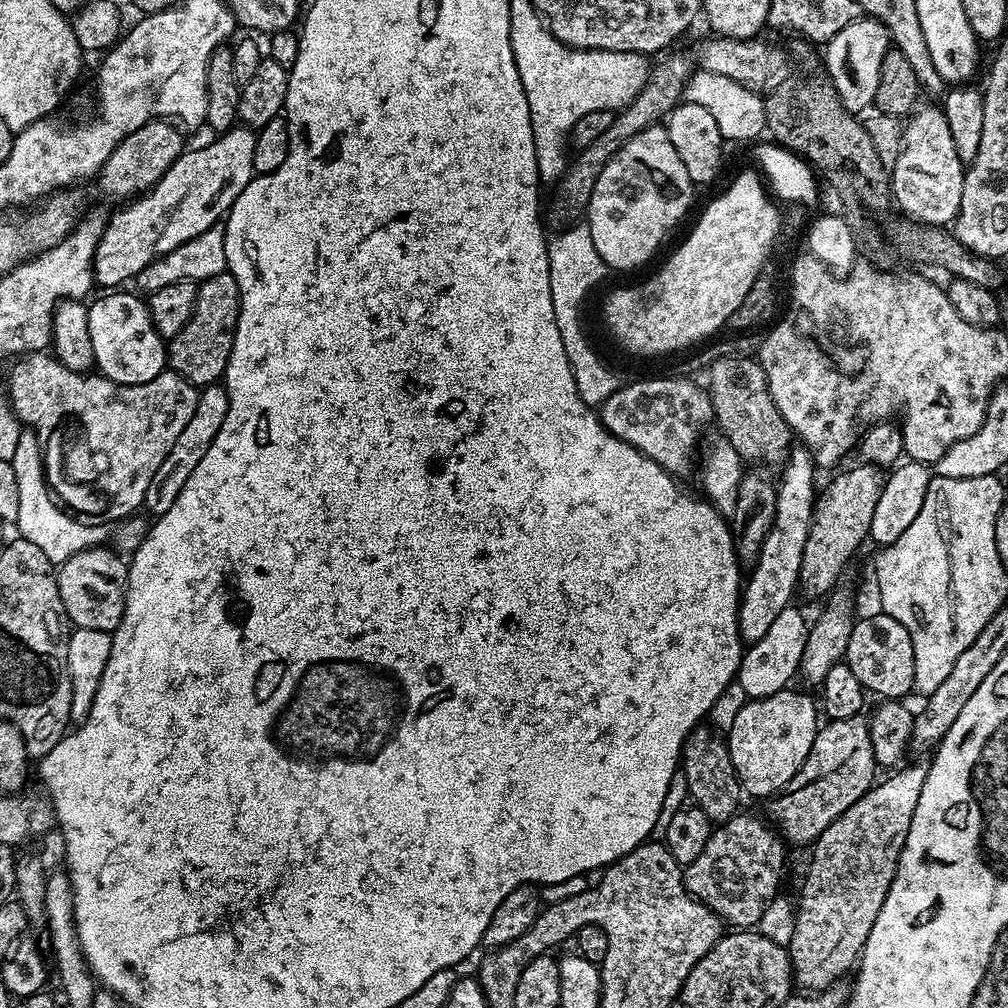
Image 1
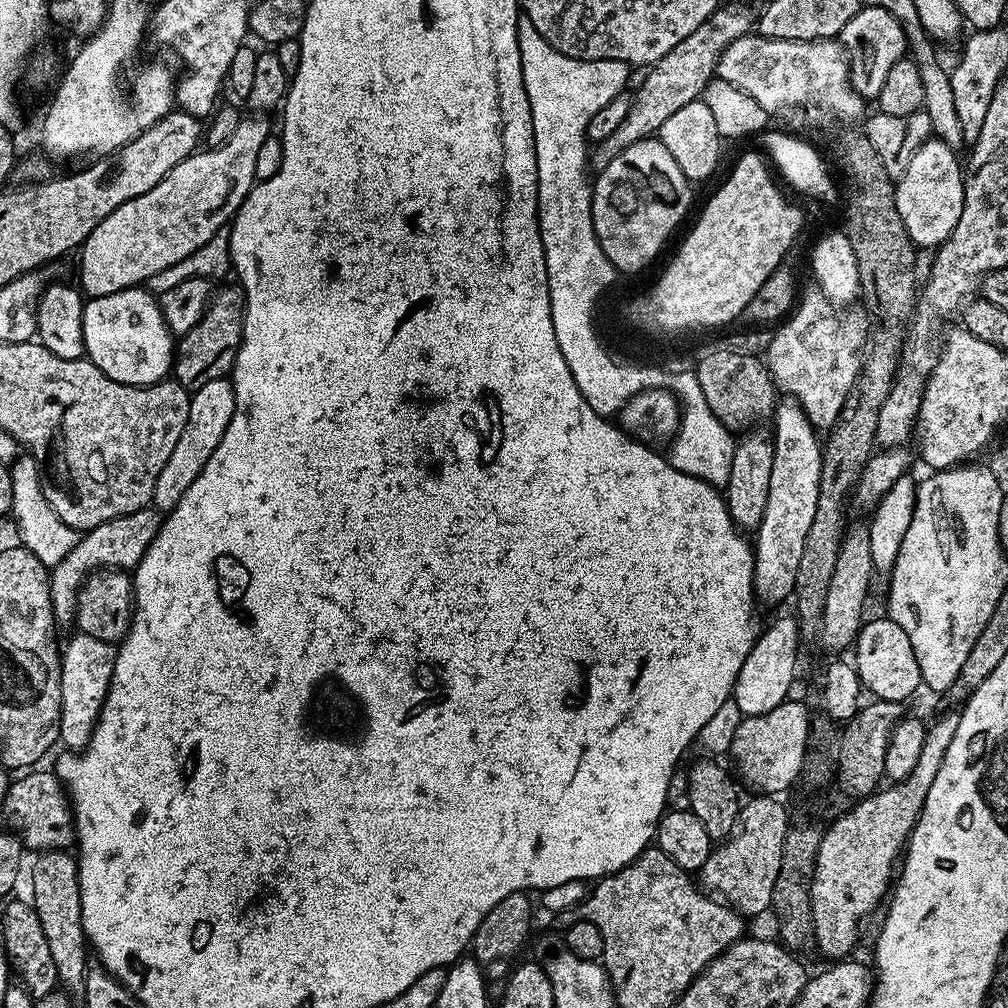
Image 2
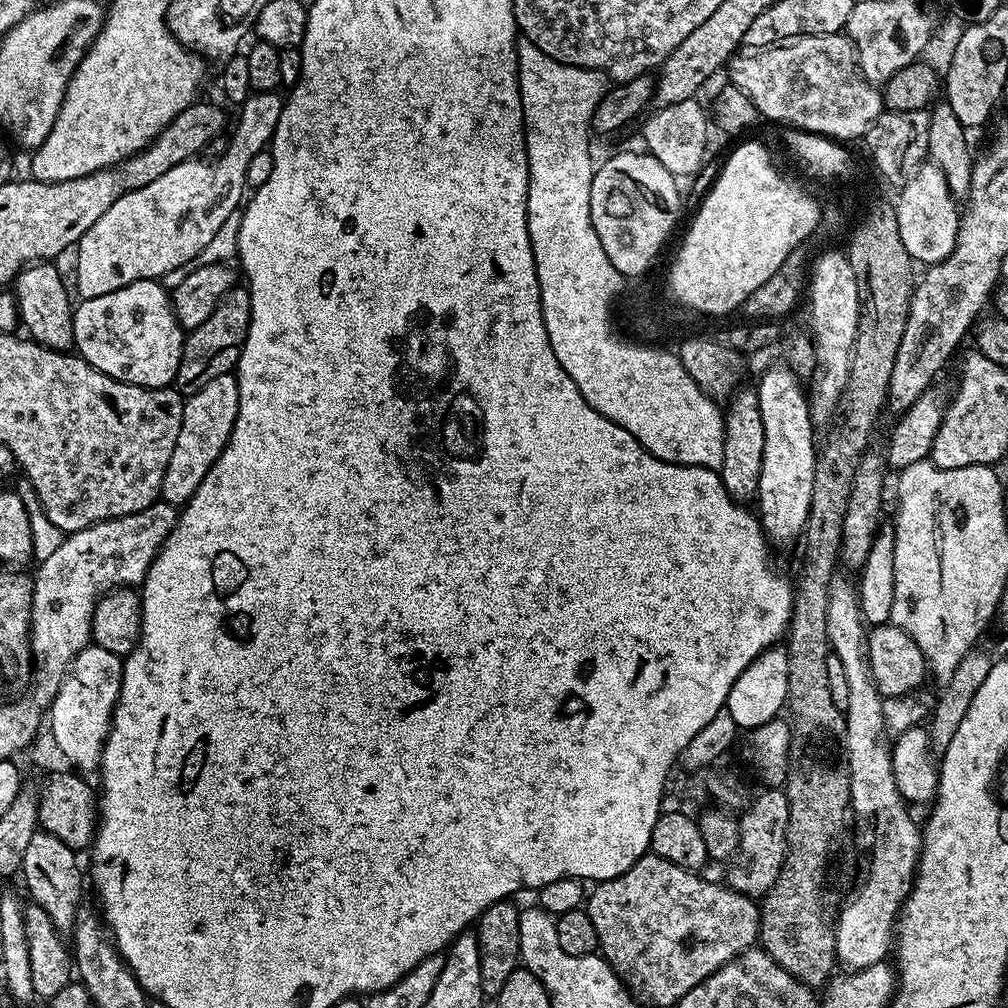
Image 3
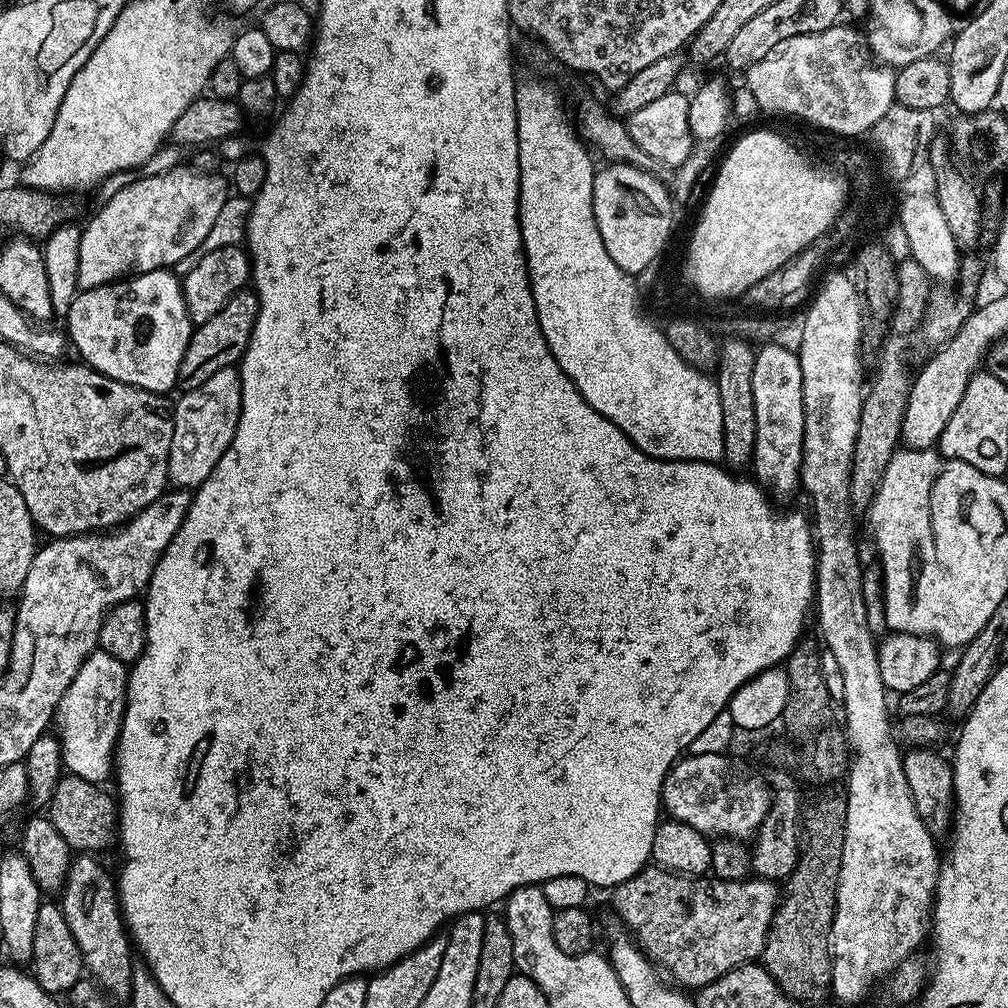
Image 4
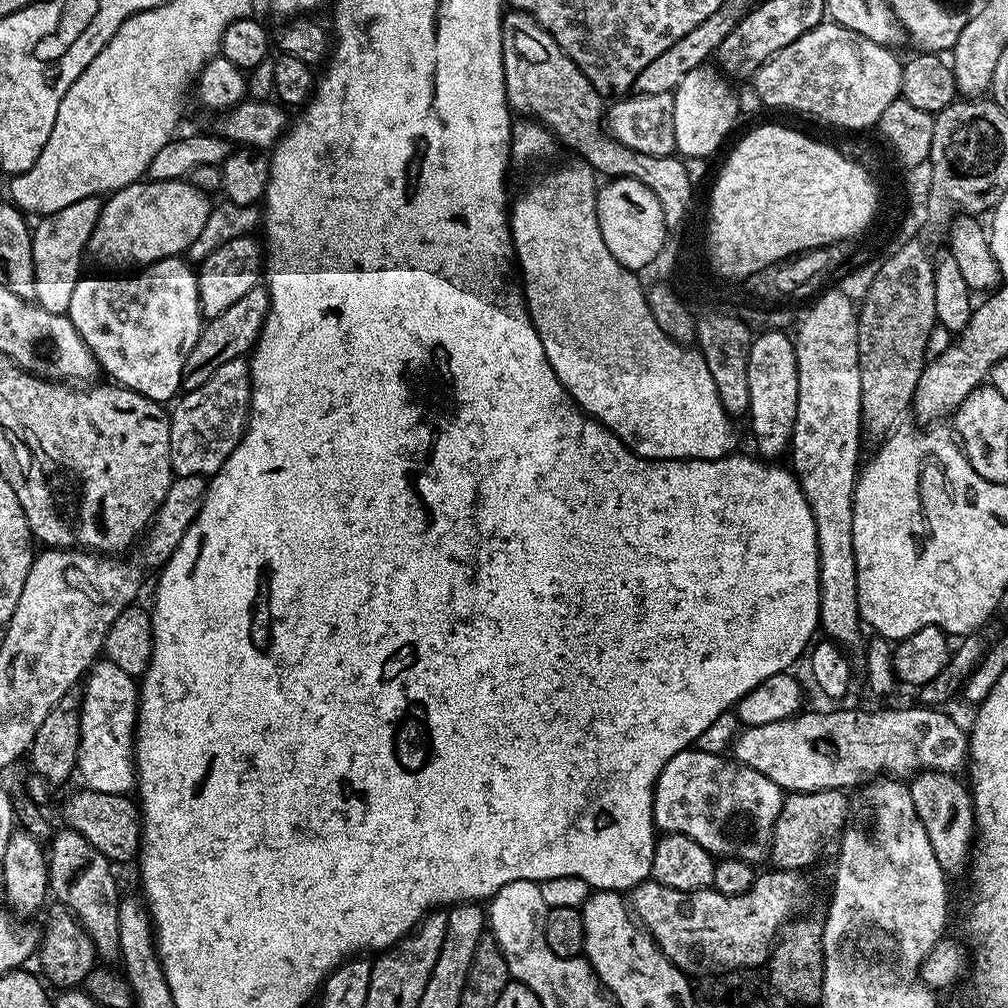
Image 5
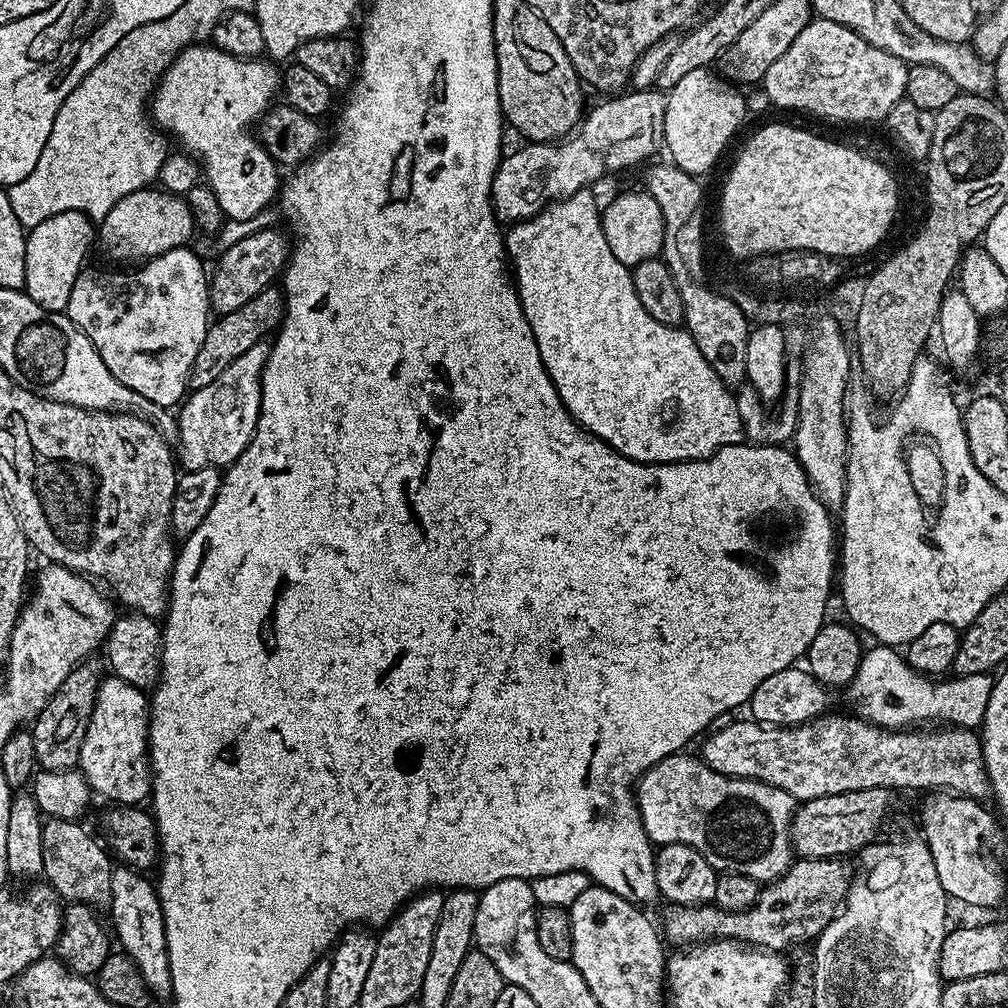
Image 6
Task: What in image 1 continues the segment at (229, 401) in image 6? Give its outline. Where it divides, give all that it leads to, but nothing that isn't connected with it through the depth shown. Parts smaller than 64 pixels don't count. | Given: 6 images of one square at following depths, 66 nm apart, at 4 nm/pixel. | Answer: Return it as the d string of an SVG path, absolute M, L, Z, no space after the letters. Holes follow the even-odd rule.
M219 383L207 385L200 392L198 406L194 406L194 418L190 418L190 422L186 422L186 426L182 429L182 434L178 434L174 446L170 446L170 454L166 454L162 466L158 466L158 470L154 470L154 479L146 490L143 507L149 508L153 517L166 514L166 510L170 510L170 506L174 506L174 498L178 498L178 494L182 494L182 486L186 486L186 478L190 478L194 466L198 466L198 462L202 462L202 454L206 454L206 450L210 450L210 442L214 442L218 430L222 430L222 422L226 422L227 409L228 392Z

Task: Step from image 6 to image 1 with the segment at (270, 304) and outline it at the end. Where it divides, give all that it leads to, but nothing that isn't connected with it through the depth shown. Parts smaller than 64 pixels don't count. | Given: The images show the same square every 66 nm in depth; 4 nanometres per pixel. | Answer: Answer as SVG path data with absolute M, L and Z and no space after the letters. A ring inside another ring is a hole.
M224 271L216 277L199 281L190 322L186 322L181 332L167 341L167 367L197 386L217 383L230 362L239 313L240 291L231 272Z

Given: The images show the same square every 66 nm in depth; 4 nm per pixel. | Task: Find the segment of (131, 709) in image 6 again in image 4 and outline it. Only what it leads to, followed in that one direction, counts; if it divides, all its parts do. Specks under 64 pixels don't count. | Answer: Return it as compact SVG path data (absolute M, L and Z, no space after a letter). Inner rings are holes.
M94 651L82 666L78 666L74 682L66 686L66 694L62 694L56 707L54 728L57 728L65 769L73 776L86 778L91 784L103 785L104 779L113 775L116 739L120 737L128 693L128 674L129 669L121 660Z

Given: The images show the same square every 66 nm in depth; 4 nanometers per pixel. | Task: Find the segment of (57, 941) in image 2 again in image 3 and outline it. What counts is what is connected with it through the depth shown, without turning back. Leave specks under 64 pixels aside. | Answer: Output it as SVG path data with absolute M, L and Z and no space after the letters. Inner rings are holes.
M38 830L26 846L20 871L30 894L29 899L42 906L46 914L50 915L55 929L63 936L71 935L73 926L76 924L77 910L83 901L81 900L82 872L76 856L75 849L66 846L54 835Z

